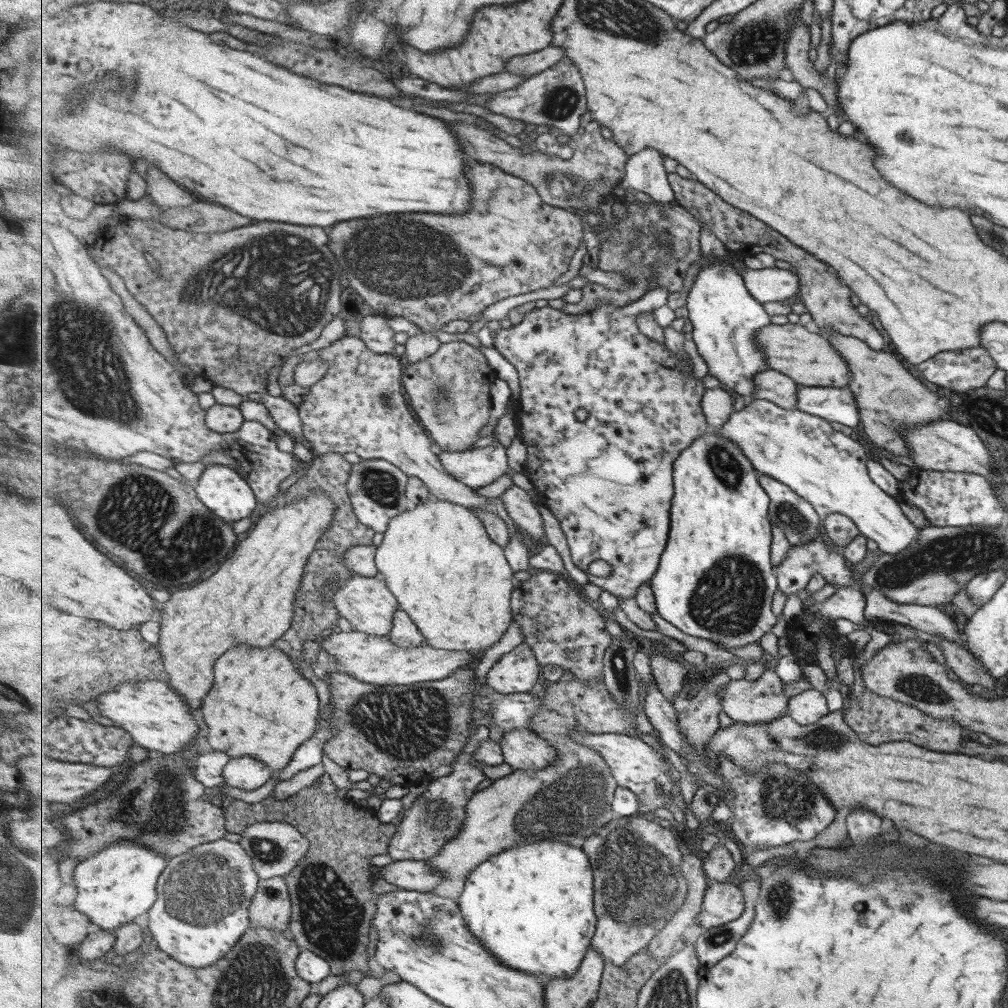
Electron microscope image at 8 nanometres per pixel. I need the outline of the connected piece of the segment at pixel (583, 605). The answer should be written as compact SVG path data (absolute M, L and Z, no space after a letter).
M540 570L526 581L516 582L512 608L514 620L522 628L524 643L531 647L541 666L557 664L583 684L604 679L603 659L613 642L604 613L596 604L579 596L561 574Z

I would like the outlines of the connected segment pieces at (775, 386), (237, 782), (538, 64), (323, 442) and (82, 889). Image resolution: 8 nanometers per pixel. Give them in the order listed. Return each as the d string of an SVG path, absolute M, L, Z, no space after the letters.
M767 369L754 376L754 399L767 399L786 409L797 406L799 384L790 376L777 370Z
M252 756L231 758L224 768L227 784L241 790L257 790L274 776L274 770Z
M549 46L540 52L509 59L506 62L506 71L511 74L522 74L523 76L537 75L555 66L559 60L563 60L563 56L565 56L563 48Z
M344 335L328 347L322 348L318 358L328 364L327 374L317 384L308 388L309 394L298 406L303 421L304 438L310 442L316 455L355 453L361 459L384 459L401 468L409 477L422 479L434 499L462 504L469 508L487 508L487 501L490 499L479 495L477 490L449 475L439 462L439 456L431 450L431 438L427 436L421 422L417 422L417 418L413 416L405 394L401 394L401 364L395 356L391 353L380 355L373 352L361 337Z
M134 840L114 842L100 854L79 862L73 870L74 884L78 888L73 907L86 914L97 928L117 932L137 916L150 912L158 899L158 882L168 861L164 854Z

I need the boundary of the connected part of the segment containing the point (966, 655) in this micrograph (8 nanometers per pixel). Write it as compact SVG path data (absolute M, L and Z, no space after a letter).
M939 639L938 643L942 647L944 662L967 688L975 684L984 687L984 690L993 687L994 679L967 650L947 639Z

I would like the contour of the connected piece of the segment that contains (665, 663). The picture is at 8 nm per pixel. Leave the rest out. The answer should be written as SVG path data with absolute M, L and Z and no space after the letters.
M660 647L660 650L653 649L650 659L660 690L669 702L676 702L683 690L685 674L689 672L687 663L670 660L669 656L665 656L663 647Z

